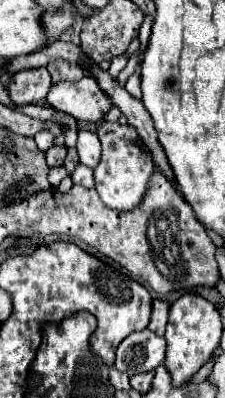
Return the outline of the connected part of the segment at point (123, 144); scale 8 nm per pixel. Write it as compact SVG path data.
M105 121L99 127L97 135L103 145L103 155L95 169L95 191L107 207L117 211L133 211L141 205L143 197L149 191L149 181L155 173L153 157L151 153L147 153L147 147L143 145L143 141L139 141L139 135L135 133L135 129L131 129L131 125Z

